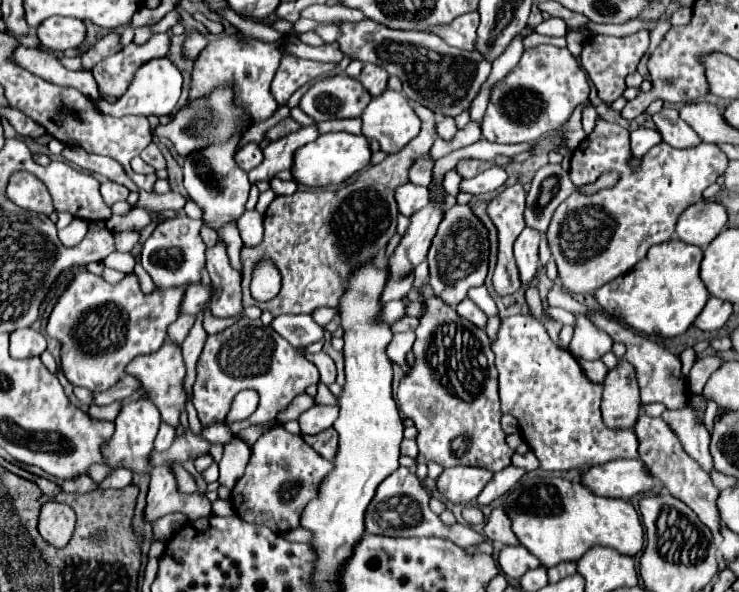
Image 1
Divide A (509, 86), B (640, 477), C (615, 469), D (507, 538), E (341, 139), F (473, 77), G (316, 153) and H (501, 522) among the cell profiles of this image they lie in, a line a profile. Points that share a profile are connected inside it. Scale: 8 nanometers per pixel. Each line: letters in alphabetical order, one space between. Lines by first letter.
A
B C
D H
E G
F

